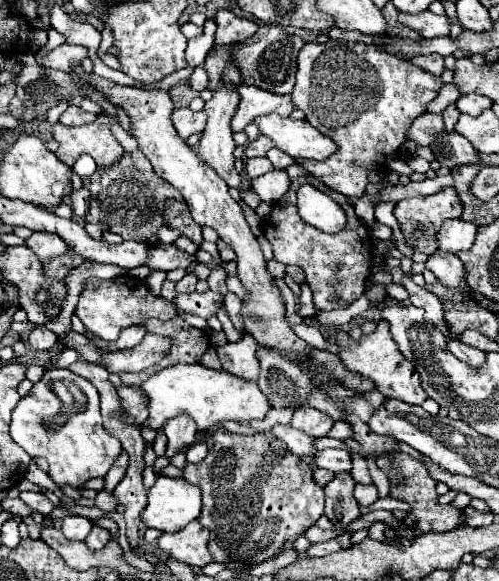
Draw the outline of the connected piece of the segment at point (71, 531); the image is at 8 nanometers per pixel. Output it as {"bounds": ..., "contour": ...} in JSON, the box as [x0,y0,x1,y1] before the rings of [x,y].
{"bounds":[62,514,92,540],"contour":[[[68,514],[62,520],[62,532],[70,540],[84,540],[88,536],[90,528],[92,528],[92,522],[84,516],[78,516],[78,514]]]}

